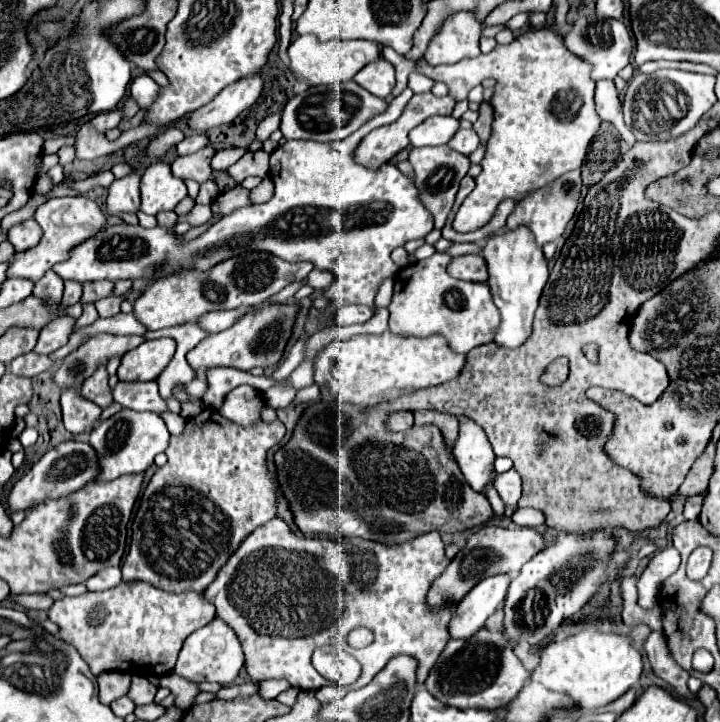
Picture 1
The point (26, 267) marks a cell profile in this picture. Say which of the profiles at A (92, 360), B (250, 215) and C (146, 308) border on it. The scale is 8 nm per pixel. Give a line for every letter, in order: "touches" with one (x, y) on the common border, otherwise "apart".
A: apart
B: touches (80, 243)
C: apart

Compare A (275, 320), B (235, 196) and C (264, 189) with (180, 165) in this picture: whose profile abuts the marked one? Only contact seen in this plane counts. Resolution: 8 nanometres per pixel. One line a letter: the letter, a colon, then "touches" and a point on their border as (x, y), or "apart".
A: apart
B: apart
C: apart

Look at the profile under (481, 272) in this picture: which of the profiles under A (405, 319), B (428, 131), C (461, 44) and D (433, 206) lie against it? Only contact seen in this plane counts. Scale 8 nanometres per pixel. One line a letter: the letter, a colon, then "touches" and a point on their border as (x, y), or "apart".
A: touches (456, 276)
B: apart
C: apart
D: apart

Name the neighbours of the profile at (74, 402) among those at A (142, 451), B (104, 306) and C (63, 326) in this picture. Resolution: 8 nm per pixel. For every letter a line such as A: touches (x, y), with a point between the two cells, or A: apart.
A: touches (93, 429)
B: apart
C: apart

